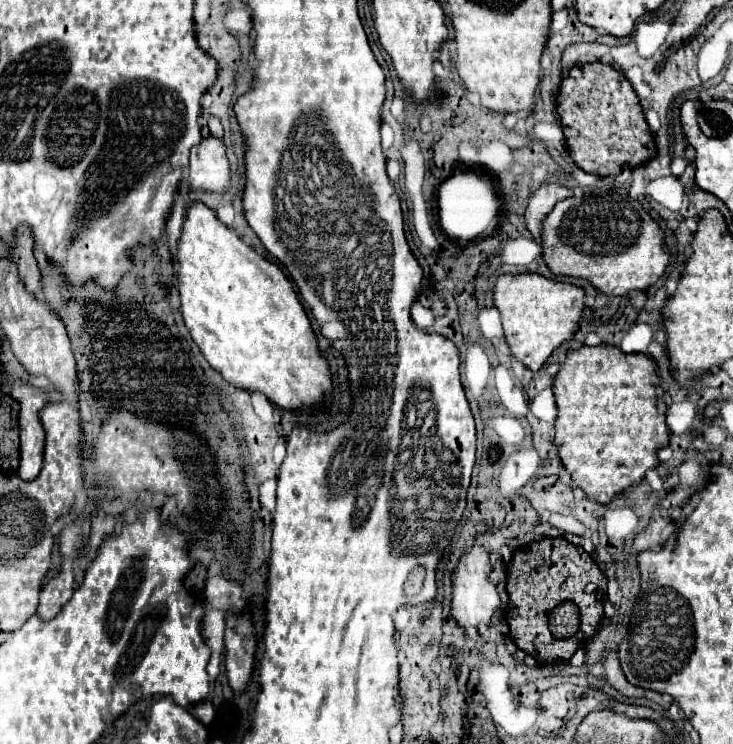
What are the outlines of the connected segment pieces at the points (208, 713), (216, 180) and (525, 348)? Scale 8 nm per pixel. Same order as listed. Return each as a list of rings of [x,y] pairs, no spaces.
[[[203,700],[203,702],[195,704],[195,706],[191,706],[191,708],[189,708],[189,712],[193,714],[193,718],[197,718],[197,720],[199,720],[199,722],[203,722],[205,726],[209,726],[209,724],[213,722],[215,706],[213,706],[213,702],[209,702],[209,700]]]
[[[205,138],[199,146],[191,148],[189,186],[201,192],[223,196],[231,188],[231,168],[225,146],[217,138]]]
[[[501,274],[495,282],[495,306],[501,312],[503,328],[505,328],[505,340],[509,342],[511,354],[523,362],[533,372],[541,370],[543,364],[549,360],[549,356],[567,340],[571,340],[579,328],[579,320],[585,308],[585,292],[579,286],[555,282],[539,274]]]

